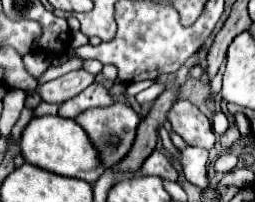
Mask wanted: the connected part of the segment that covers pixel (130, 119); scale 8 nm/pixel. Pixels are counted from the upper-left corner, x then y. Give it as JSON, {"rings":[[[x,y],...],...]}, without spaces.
{"rings":[[[113,102],[107,108],[91,108],[75,118],[85,128],[105,168],[117,166],[133,146],[139,116],[127,102]]]}

